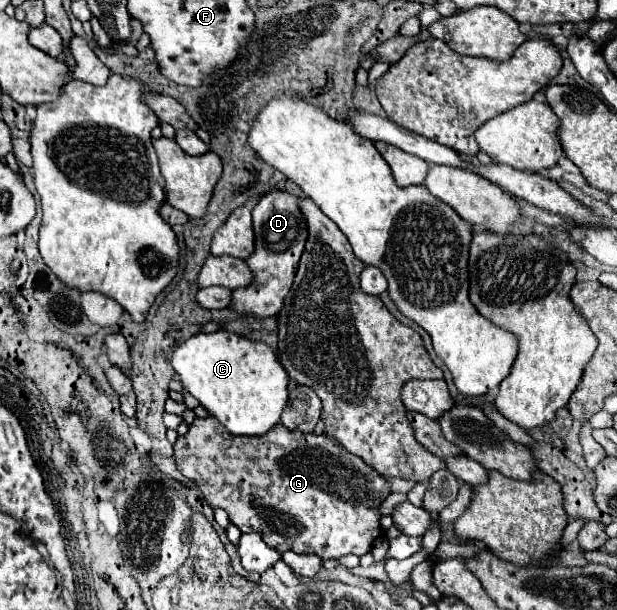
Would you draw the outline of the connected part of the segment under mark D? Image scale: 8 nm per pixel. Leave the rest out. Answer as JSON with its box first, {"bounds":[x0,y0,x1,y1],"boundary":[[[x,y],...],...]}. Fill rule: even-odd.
{"bounds":[231,189,307,319],"boundary":[[[279,189],[267,191],[253,207],[253,227],[255,227],[255,253],[247,259],[247,263],[255,273],[255,281],[249,287],[233,291],[231,307],[235,307],[241,313],[265,319],[277,315],[279,309],[283,307],[283,297],[287,295],[293,283],[297,263],[305,249],[307,221],[299,209],[299,197]]]}

